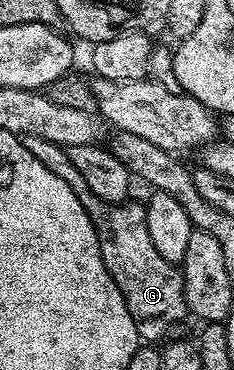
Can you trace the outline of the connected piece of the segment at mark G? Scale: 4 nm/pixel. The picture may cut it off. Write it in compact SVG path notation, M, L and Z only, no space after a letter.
M36 136L22 137L22 142L29 154L33 154L37 162L41 162L41 166L49 166L49 170L53 170L57 178L65 178L73 194L81 198L81 206L85 206L99 235L101 258L105 258L105 266L113 282L117 282L125 298L125 306L129 306L129 314L133 314L140 341L159 342L155 340L161 339L170 330L171 324L177 323L182 316L186 317L188 311L183 293L182 271L176 265L165 262L161 254L157 254L157 246L153 246L153 238L149 238L146 207L142 203L131 204L132 202L110 204L97 198L97 194L89 190L85 178L77 174L77 166L73 166L73 162L69 160L67 149L59 144Z

